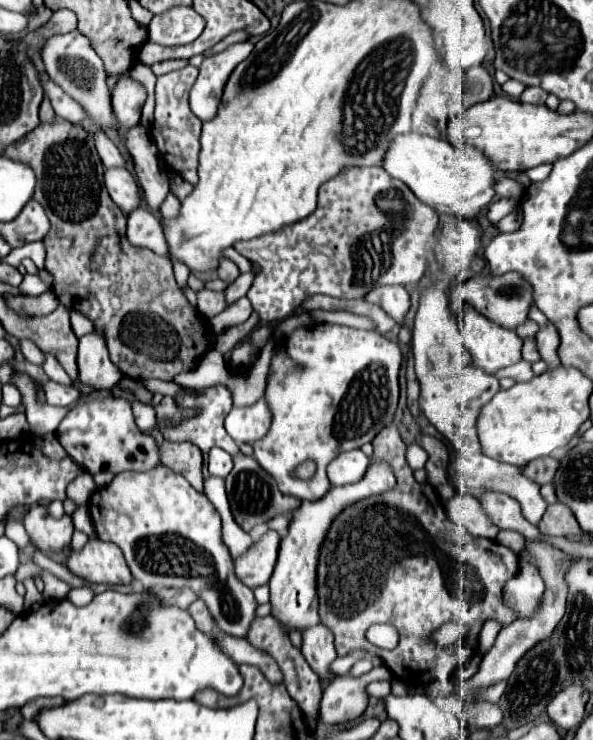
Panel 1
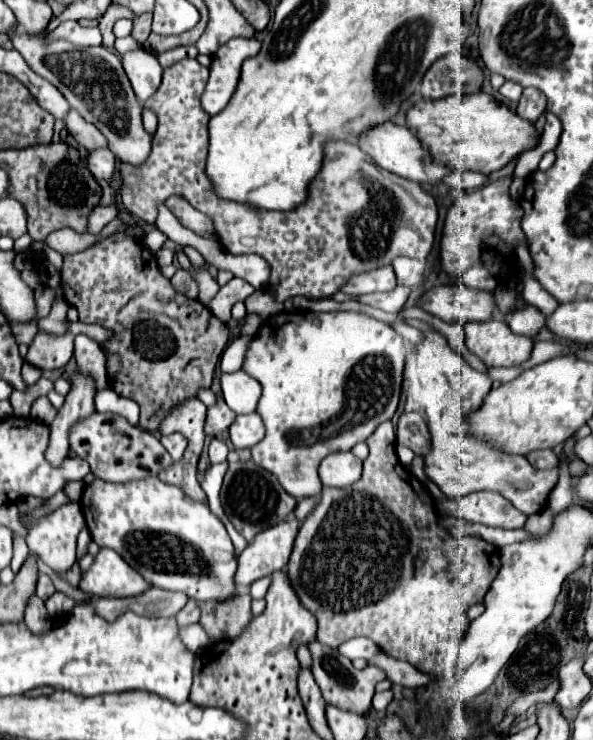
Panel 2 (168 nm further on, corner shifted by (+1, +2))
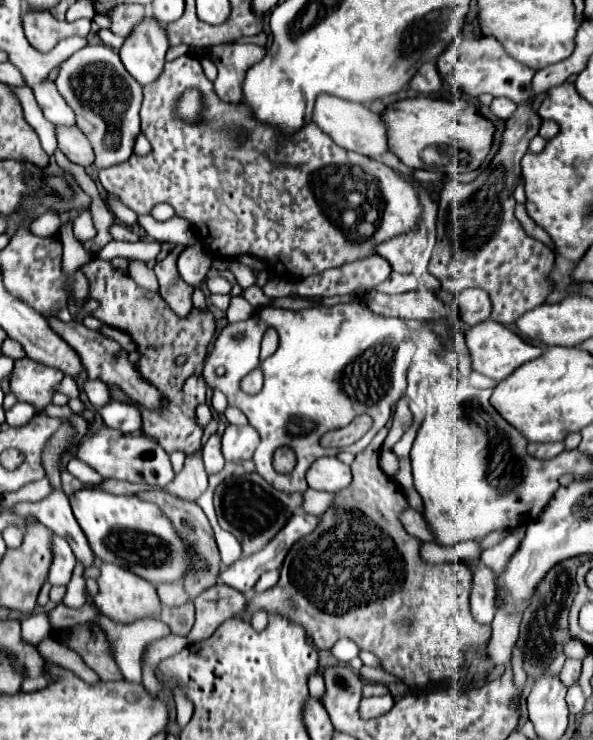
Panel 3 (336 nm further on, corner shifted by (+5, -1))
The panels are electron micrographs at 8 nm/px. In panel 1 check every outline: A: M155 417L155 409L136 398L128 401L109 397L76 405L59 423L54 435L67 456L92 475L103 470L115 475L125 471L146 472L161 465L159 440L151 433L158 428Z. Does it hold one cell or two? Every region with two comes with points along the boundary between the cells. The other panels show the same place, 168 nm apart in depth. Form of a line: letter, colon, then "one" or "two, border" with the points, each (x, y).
A: two, border (130, 401), (129, 405), (134, 422), (142, 431), (150, 432)

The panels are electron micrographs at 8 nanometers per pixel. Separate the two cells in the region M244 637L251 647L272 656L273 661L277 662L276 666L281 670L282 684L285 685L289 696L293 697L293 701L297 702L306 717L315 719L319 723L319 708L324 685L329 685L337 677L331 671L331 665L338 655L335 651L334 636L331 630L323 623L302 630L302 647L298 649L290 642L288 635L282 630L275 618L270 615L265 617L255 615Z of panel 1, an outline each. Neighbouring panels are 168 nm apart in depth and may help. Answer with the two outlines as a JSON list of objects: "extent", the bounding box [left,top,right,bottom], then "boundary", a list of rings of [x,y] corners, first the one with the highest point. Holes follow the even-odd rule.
[{"extent":[244,615,324,723],"boundary":[[[255,615],[244,637],[245,641],[249,643],[251,647],[255,647],[258,650],[264,651],[264,653],[269,656],[272,656],[273,661],[277,662],[276,666],[281,670],[283,677],[282,684],[285,685],[289,696],[293,697],[293,701],[297,702],[306,717],[315,719],[316,722],[319,723],[319,708],[324,685],[322,685],[318,679],[317,674],[314,674],[311,666],[307,665],[307,661],[305,661],[300,649],[295,648],[292,642],[290,642],[288,635],[282,630],[277,620],[270,615],[265,617]]]},{"extent":[300,623,338,685],"boundary":[[[323,623],[302,630],[300,652],[303,653],[307,665],[311,666],[314,674],[317,674],[322,685],[329,685],[337,677],[331,671],[331,665],[338,655],[335,651],[334,636]]]}]

